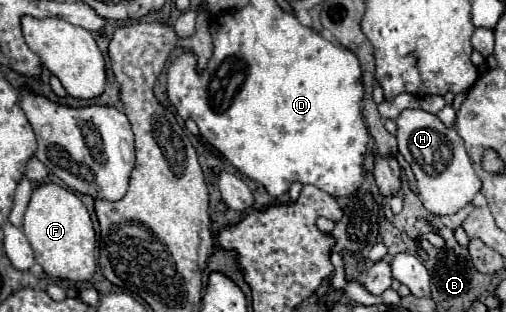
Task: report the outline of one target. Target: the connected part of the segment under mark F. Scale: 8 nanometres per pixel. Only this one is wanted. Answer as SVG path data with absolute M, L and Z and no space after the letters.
M45 183L37 187L25 211L25 221L21 229L25 231L25 237L35 251L35 261L49 277L67 281L87 281L93 277L97 267L95 229L85 205L69 189L63 189L55 183Z

